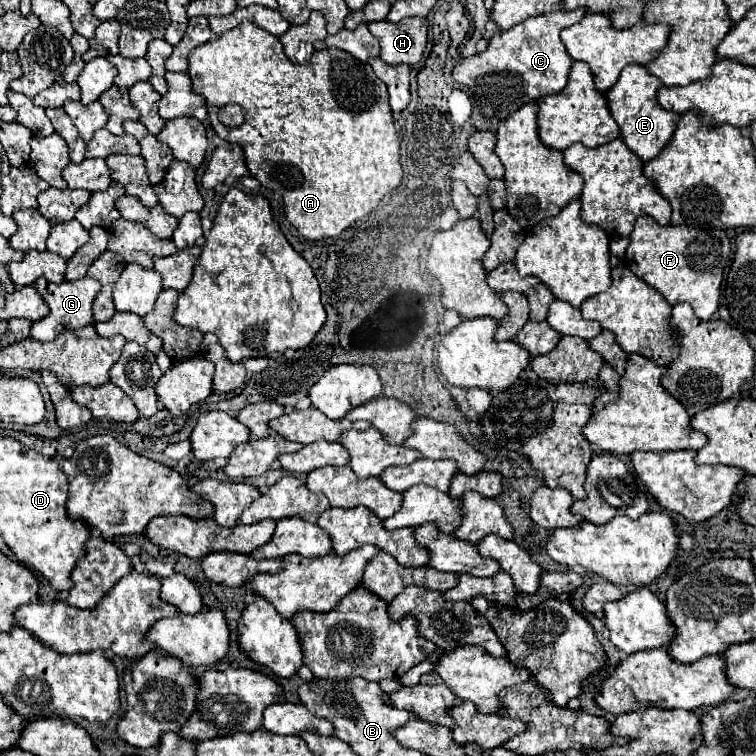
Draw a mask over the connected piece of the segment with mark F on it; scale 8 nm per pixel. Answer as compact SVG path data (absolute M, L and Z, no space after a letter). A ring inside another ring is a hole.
M639 217L635 221L635 229L629 235L631 243L627 247L627 265L631 265L631 271L643 279L645 283L649 283L651 287L655 287L671 305L677 303L691 303L695 315L703 321L709 321L717 309L719 309L719 299L721 299L721 283L723 283L723 269L725 265L733 259L733 251L731 251L731 239L727 235L727 231L723 229L695 229L695 227L687 227L687 225L659 225L655 219L651 217Z

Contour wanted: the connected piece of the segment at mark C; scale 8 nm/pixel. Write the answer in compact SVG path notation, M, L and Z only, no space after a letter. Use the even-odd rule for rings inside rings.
M585 7L575 11L559 9L555 13L541 13L517 23L509 31L499 31L489 41L483 53L467 57L453 69L453 79L467 89L485 117L503 119L517 111L525 101L535 101L545 95L555 95L567 85L573 65L567 49L561 43L561 31L579 23L585 17Z

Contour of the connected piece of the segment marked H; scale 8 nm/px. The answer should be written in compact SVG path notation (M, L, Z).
M407 17L401 23L375 21L369 31L381 43L381 59L389 65L415 65L427 47L427 19Z

